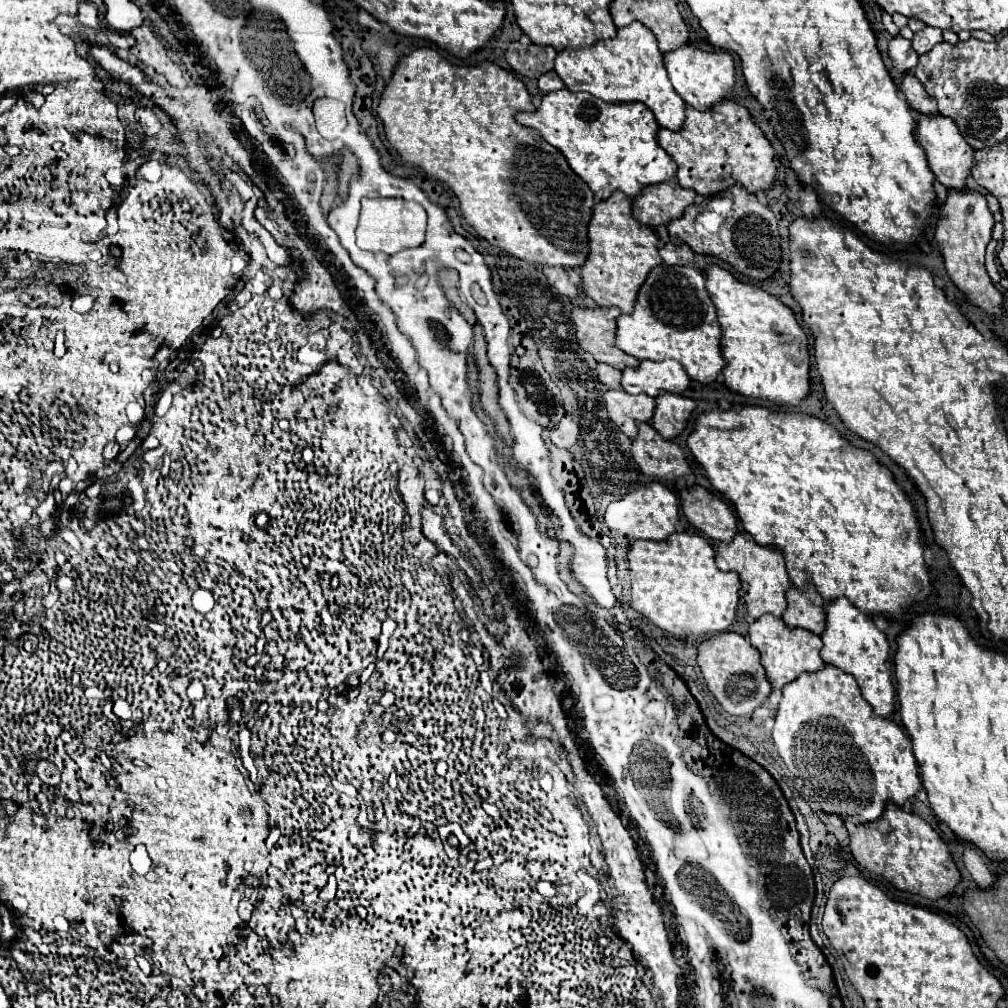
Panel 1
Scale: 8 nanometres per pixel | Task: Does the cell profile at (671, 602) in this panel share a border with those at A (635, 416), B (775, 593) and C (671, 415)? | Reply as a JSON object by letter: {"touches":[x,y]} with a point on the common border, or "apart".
{"A":"apart","B":{"touches":[728,571]},"C":"apart"}

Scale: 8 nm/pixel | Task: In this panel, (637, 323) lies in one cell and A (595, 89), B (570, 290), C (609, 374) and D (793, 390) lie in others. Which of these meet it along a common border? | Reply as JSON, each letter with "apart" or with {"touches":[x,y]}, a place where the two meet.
{"A":"apart","B":"apart","C":"apart","D":{"touches":[718,322]}}

